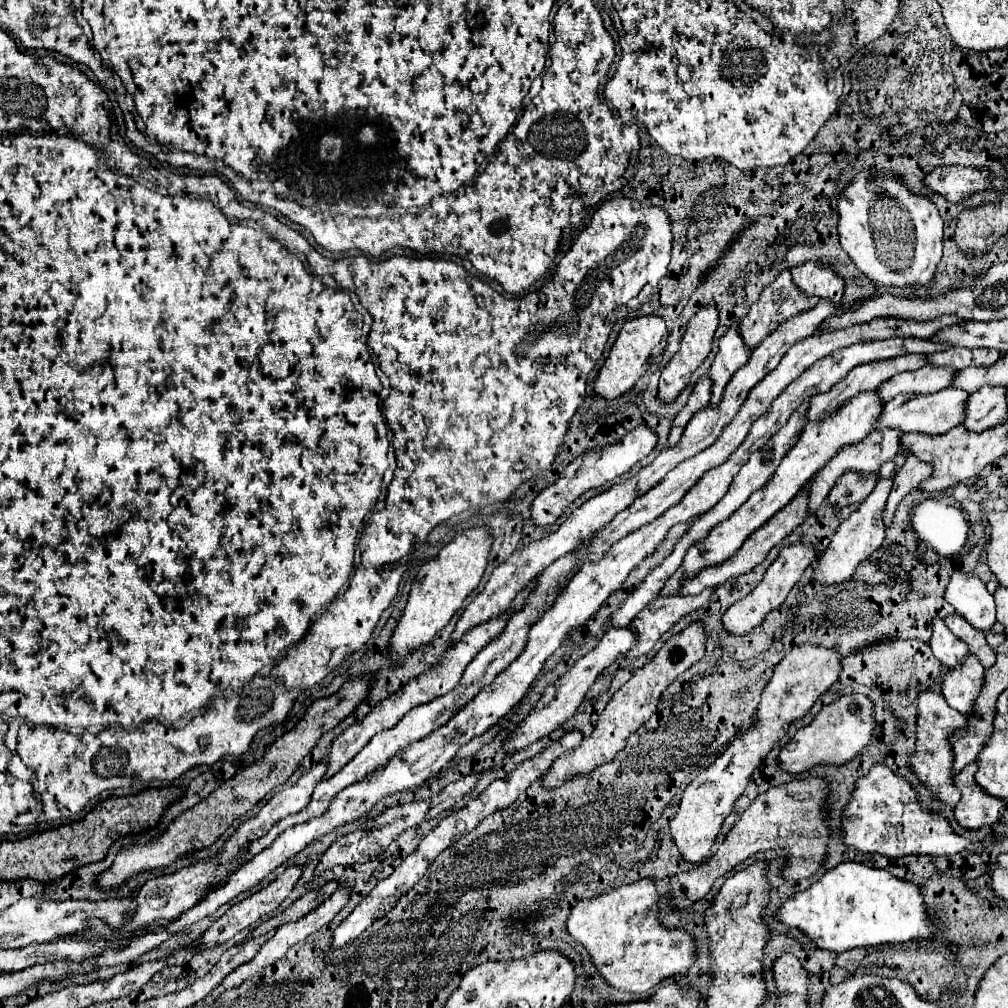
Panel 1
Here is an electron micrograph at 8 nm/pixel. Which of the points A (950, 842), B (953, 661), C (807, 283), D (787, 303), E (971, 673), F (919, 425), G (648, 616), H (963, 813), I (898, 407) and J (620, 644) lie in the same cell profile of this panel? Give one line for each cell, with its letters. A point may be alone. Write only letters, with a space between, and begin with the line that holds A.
A
B
C
D
E
F I
G
H
J

